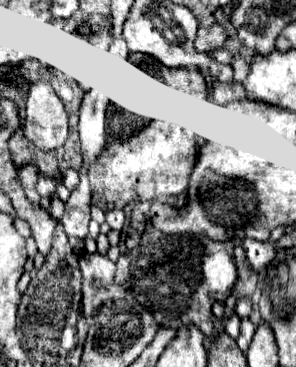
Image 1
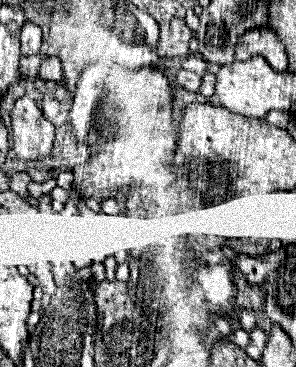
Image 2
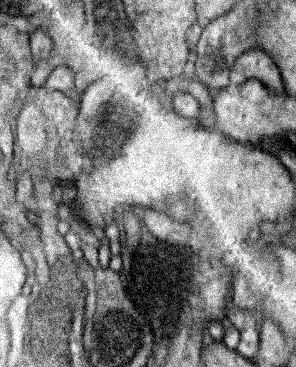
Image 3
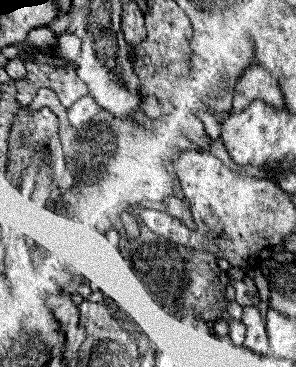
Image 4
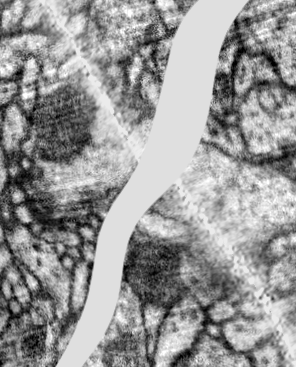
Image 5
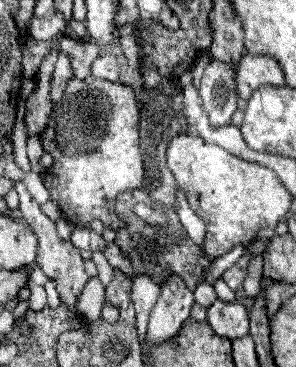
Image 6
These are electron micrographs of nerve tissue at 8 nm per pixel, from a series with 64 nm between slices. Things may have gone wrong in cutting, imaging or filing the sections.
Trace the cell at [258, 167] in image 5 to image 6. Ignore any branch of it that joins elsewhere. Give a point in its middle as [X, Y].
[236, 198]

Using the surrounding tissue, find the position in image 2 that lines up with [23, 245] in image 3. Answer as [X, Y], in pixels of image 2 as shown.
[30, 269]

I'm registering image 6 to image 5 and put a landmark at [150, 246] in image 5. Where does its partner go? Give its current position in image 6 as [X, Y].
[143, 232]

